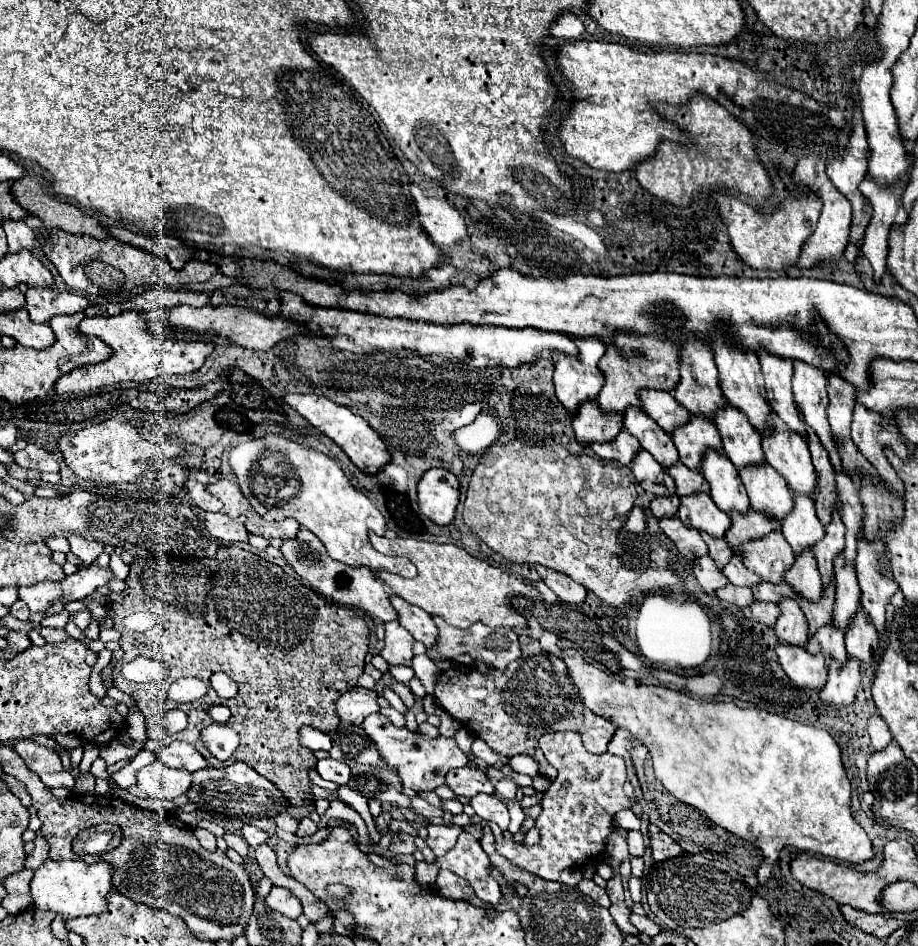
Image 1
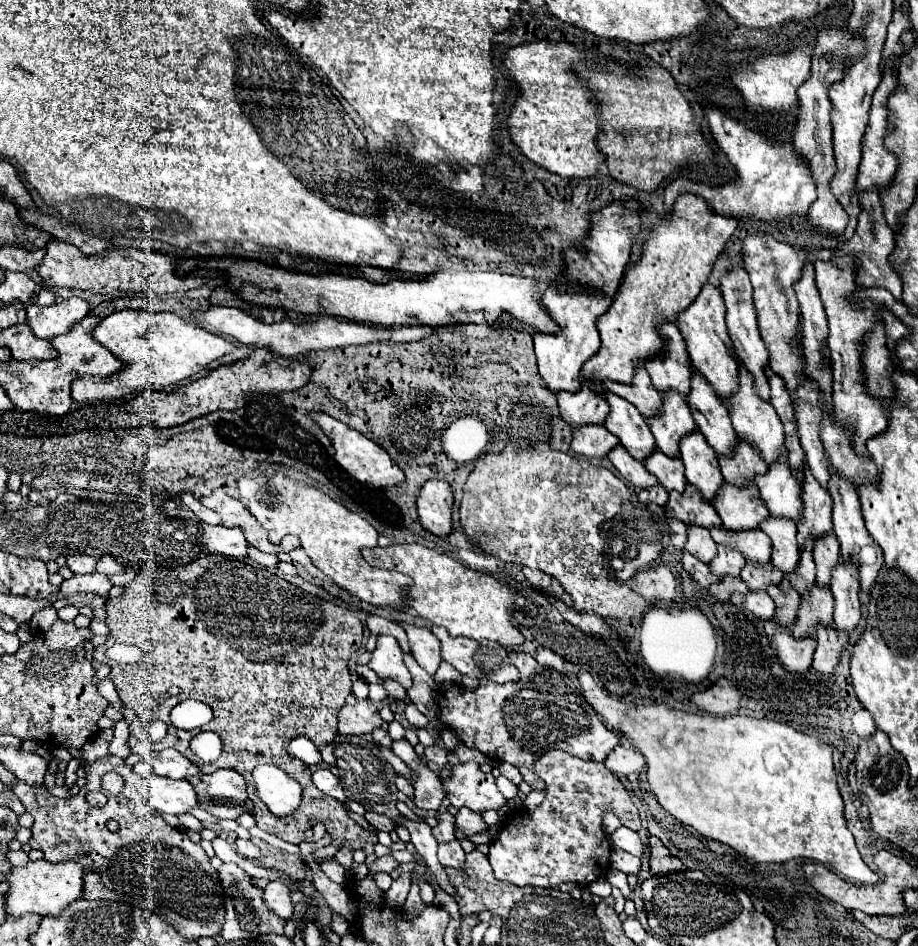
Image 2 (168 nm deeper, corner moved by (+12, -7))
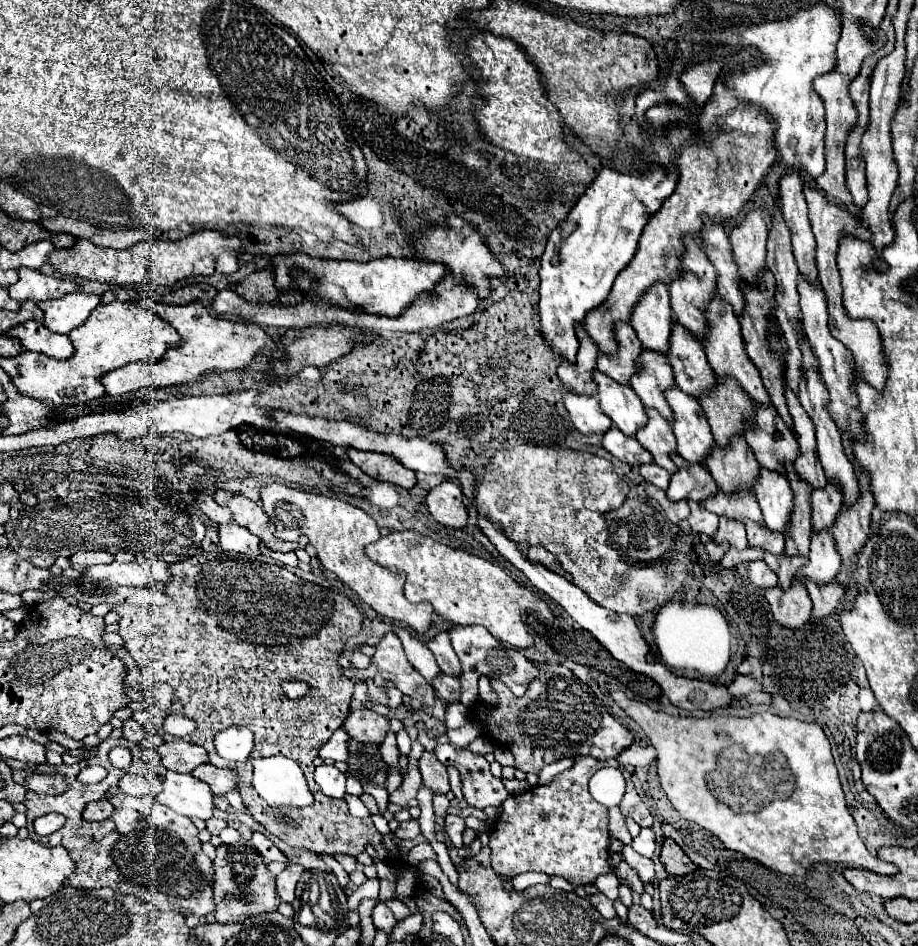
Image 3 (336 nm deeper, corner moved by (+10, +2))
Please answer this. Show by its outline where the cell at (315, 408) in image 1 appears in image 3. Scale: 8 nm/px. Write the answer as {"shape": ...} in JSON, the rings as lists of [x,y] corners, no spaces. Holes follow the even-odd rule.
{"shape":[[[347,449],[347,455],[363,473],[367,473],[369,477],[377,481],[389,481],[405,489],[411,489],[417,483],[415,473],[411,473],[409,469],[403,469],[403,465],[399,465],[395,457],[389,457],[387,453],[369,453],[369,451],[359,451],[359,449]]]}

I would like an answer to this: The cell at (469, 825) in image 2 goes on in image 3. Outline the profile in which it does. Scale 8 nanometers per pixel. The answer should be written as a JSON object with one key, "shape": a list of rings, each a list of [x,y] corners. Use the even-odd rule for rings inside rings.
{"shape":[[[447,815],[445,817],[445,831],[447,831],[447,835],[455,847],[463,845],[463,831],[465,829],[467,829],[467,825],[465,825],[463,817],[459,817],[459,815]]]}

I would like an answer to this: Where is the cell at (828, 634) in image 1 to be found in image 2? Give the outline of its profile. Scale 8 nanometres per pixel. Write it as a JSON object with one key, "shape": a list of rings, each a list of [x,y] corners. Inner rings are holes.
{"shape":[[[813,584],[811,590],[801,598],[801,604],[799,604],[799,610],[797,610],[797,620],[791,628],[793,636],[795,638],[801,638],[805,634],[811,634],[815,632],[815,626],[823,622],[823,624],[831,624],[833,622],[833,596],[831,596],[831,590],[827,586],[819,586],[819,584]]]}

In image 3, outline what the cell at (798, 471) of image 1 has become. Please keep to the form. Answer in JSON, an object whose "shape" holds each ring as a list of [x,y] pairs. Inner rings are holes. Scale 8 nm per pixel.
{"shape":[[[715,297],[715,301],[711,301],[711,307],[707,307],[707,319],[709,319],[709,333],[705,339],[705,351],[717,377],[735,379],[755,405],[771,405],[771,397],[767,397],[767,389],[763,389],[763,379],[759,377],[759,371],[755,369],[755,365],[751,365],[751,361],[747,361],[747,353],[743,353],[743,337],[739,329],[739,319],[735,317],[731,305]]]}

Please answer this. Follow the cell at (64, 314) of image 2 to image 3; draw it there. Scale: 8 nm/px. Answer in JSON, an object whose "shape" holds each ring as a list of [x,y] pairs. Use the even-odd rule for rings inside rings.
{"shape":[[[69,293],[61,299],[41,301],[39,307],[43,309],[43,325],[51,329],[53,333],[69,333],[71,329],[83,325],[91,311],[99,305],[99,295],[87,295],[87,293]]]}

